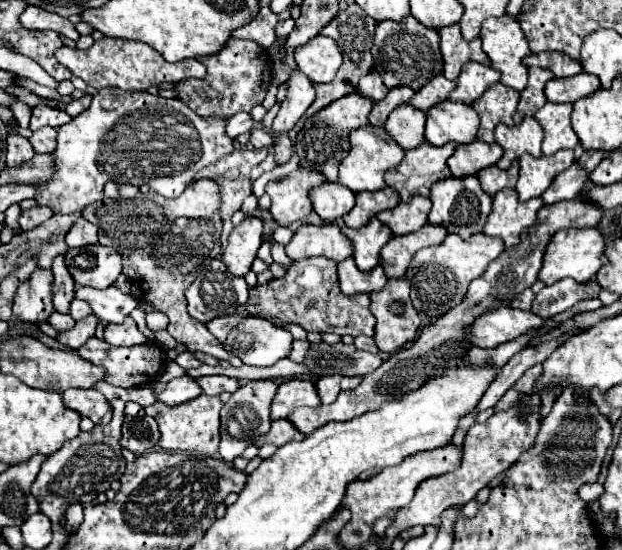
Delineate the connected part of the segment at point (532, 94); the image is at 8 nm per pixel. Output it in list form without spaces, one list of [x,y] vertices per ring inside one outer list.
[[[530,68],[528,72],[530,72],[528,86],[520,92],[520,102],[514,112],[516,124],[522,122],[526,116],[534,116],[536,110],[540,110],[548,102],[544,96],[544,84],[554,78],[554,74],[550,74],[550,70],[544,68]]]

